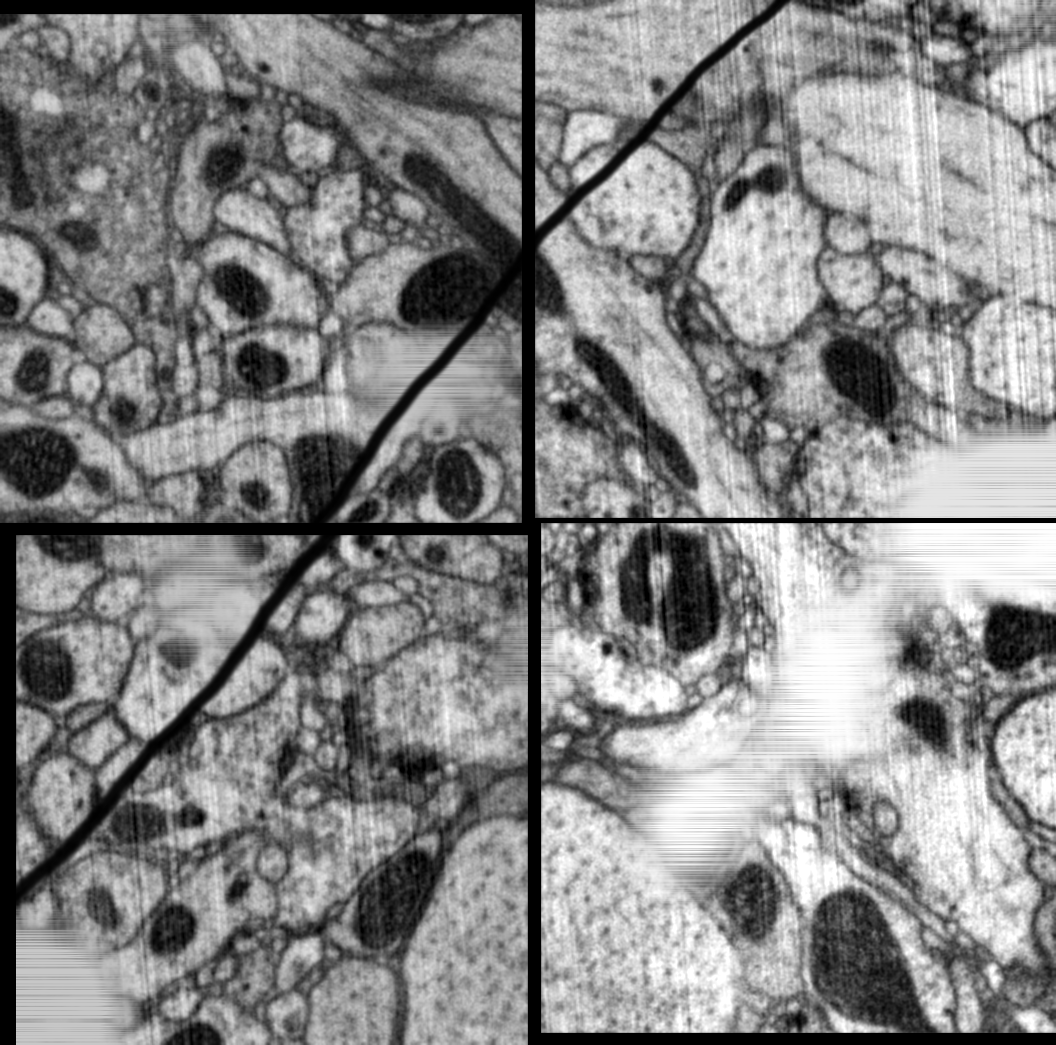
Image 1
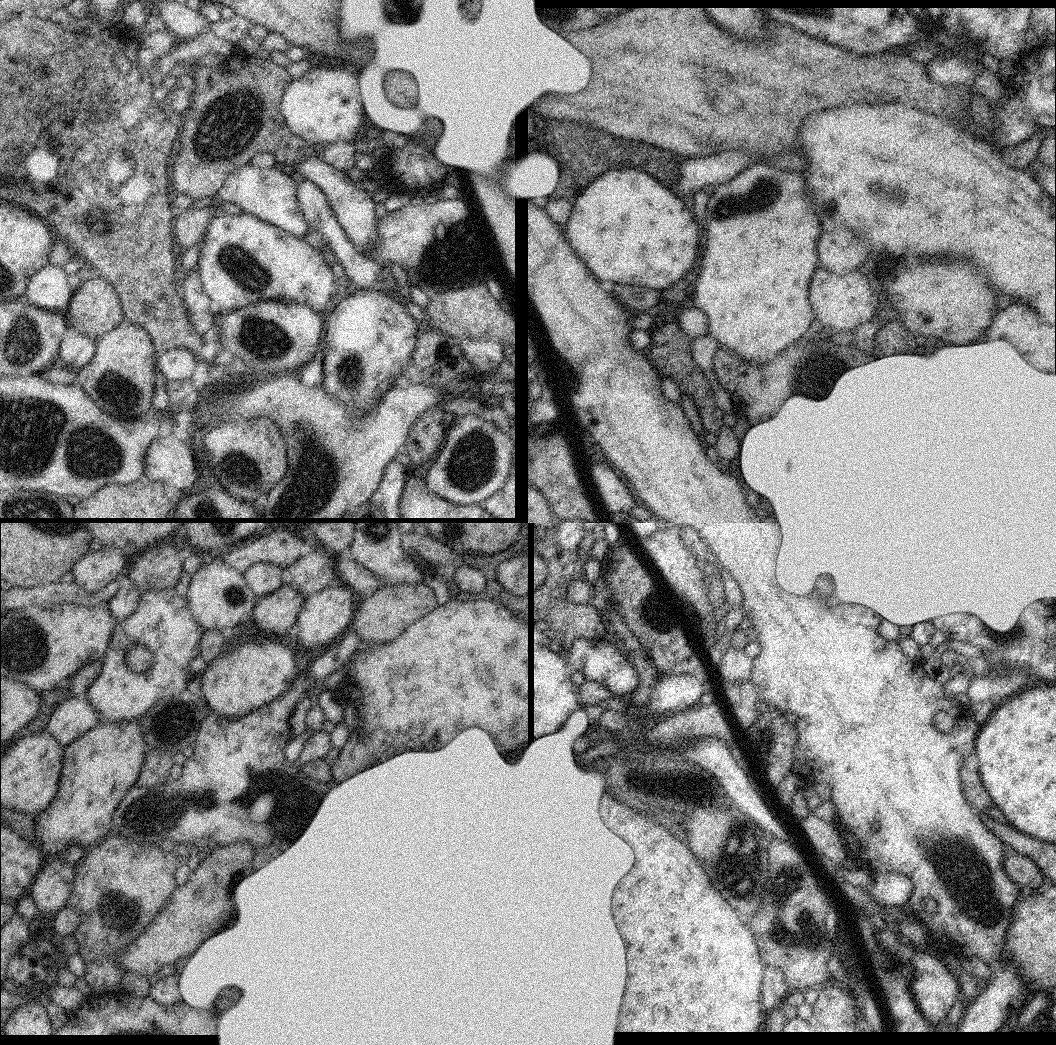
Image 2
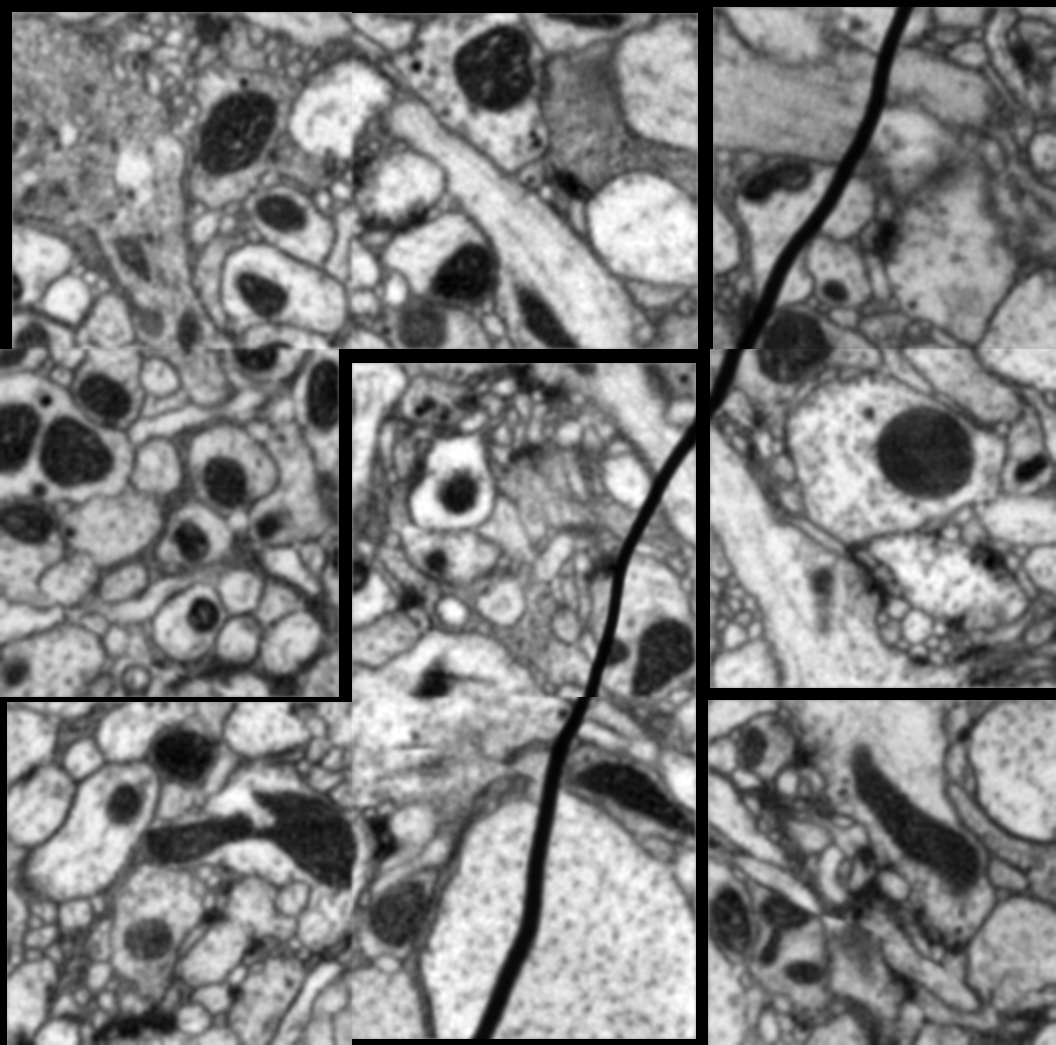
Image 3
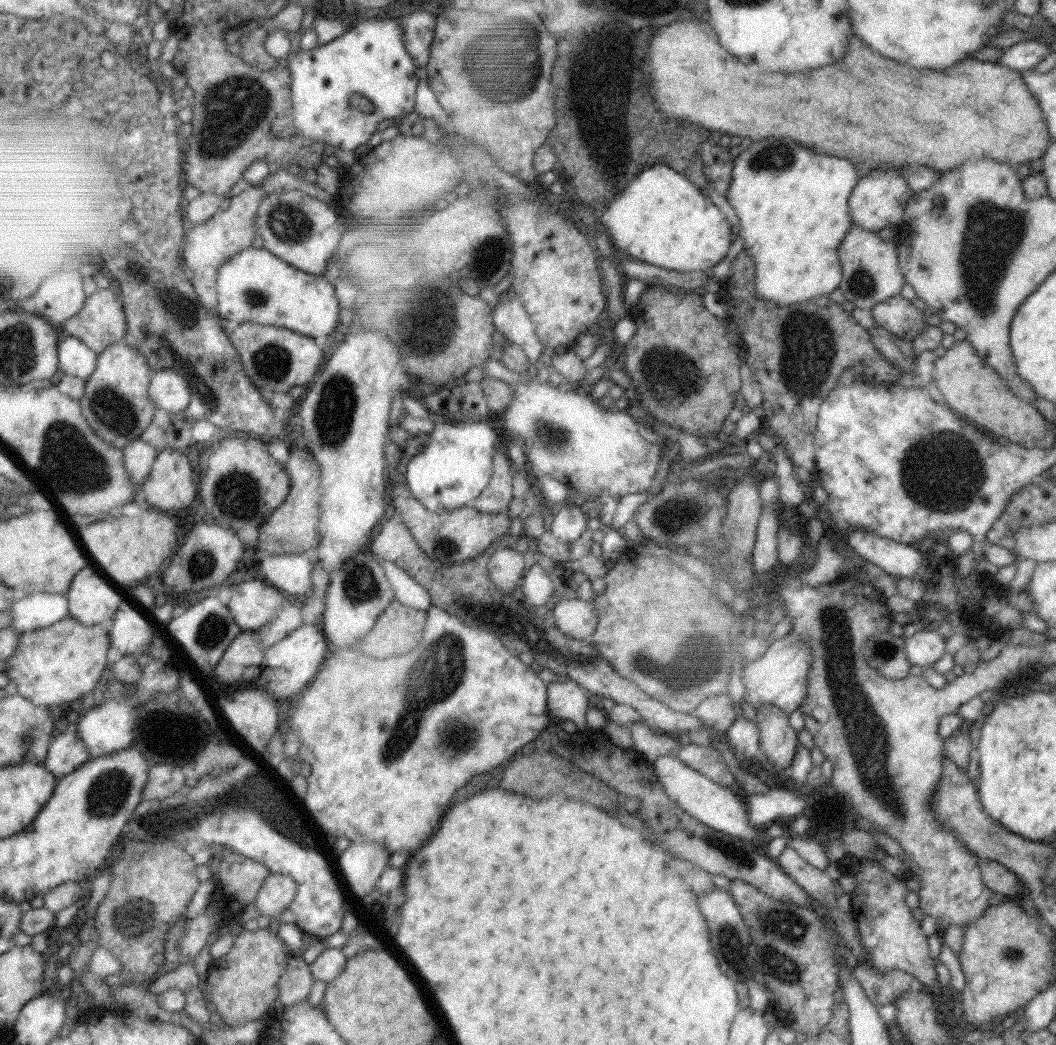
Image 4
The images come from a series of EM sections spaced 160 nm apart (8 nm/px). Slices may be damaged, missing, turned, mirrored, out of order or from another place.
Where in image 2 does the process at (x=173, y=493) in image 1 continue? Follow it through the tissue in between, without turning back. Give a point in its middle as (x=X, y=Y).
(x=172, y=462)

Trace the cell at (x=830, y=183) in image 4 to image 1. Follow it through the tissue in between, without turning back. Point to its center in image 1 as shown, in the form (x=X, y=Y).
(x=758, y=269)

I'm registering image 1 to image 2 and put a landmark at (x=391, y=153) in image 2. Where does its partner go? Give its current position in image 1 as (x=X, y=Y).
(x=390, y=187)

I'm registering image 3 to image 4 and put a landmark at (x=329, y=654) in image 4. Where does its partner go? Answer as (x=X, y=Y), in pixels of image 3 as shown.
(x=322, y=644)

